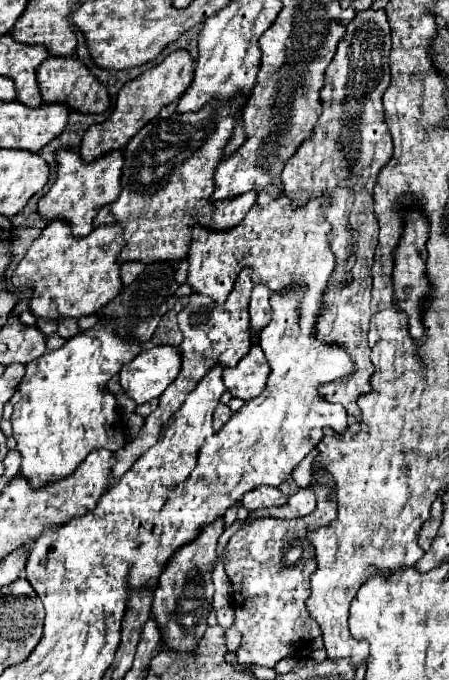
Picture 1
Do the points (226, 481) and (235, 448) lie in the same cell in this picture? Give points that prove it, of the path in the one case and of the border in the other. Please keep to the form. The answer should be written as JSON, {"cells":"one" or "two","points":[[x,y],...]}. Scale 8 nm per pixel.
{"cells":"one","points":[[233,467]]}

